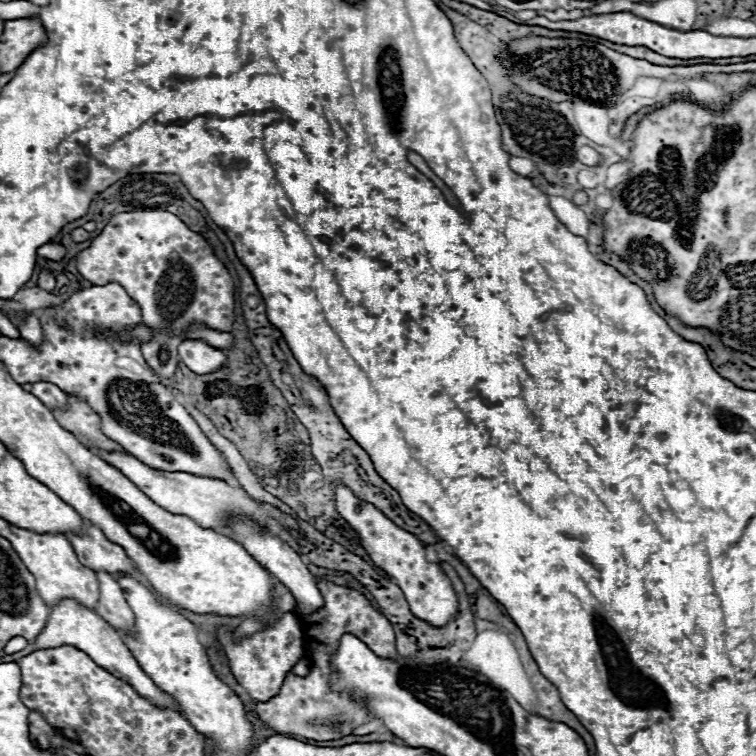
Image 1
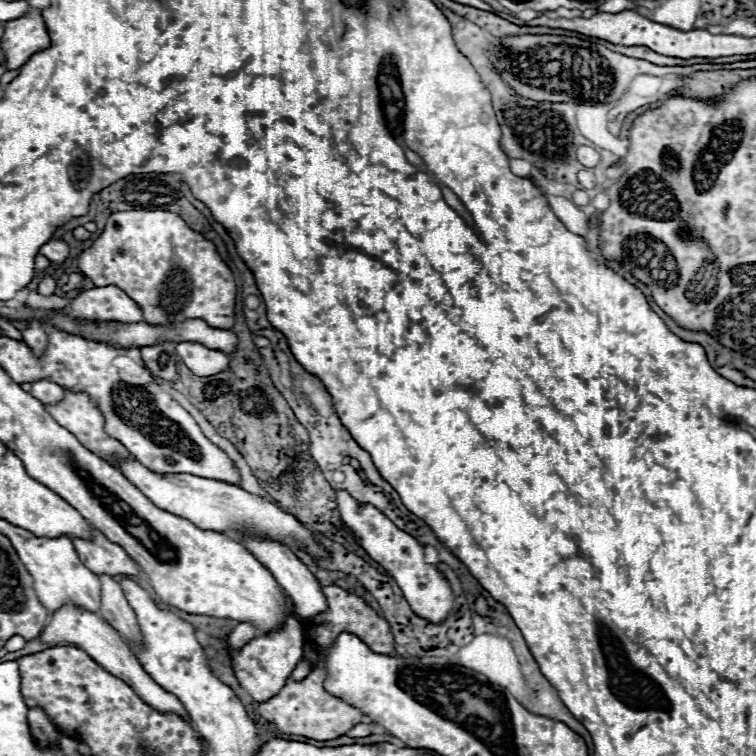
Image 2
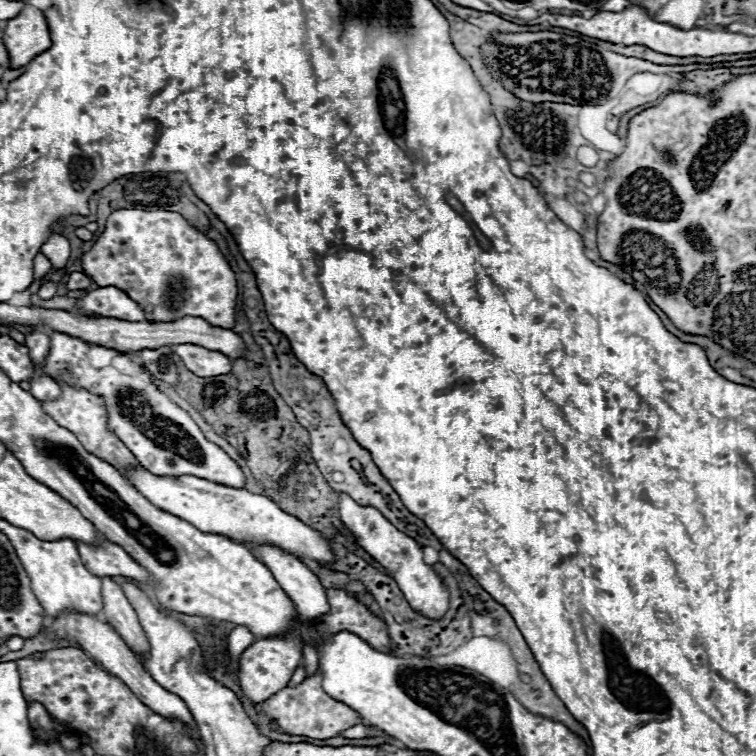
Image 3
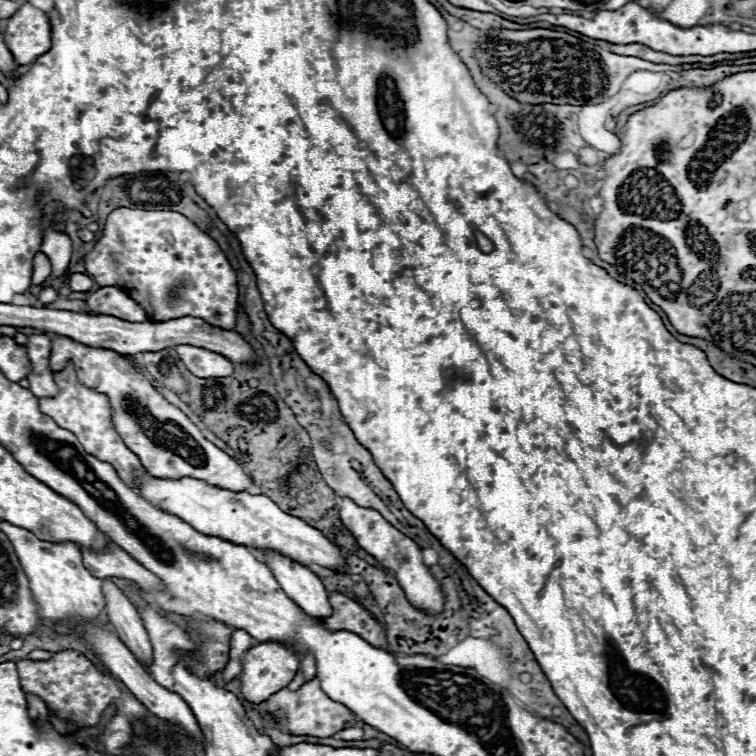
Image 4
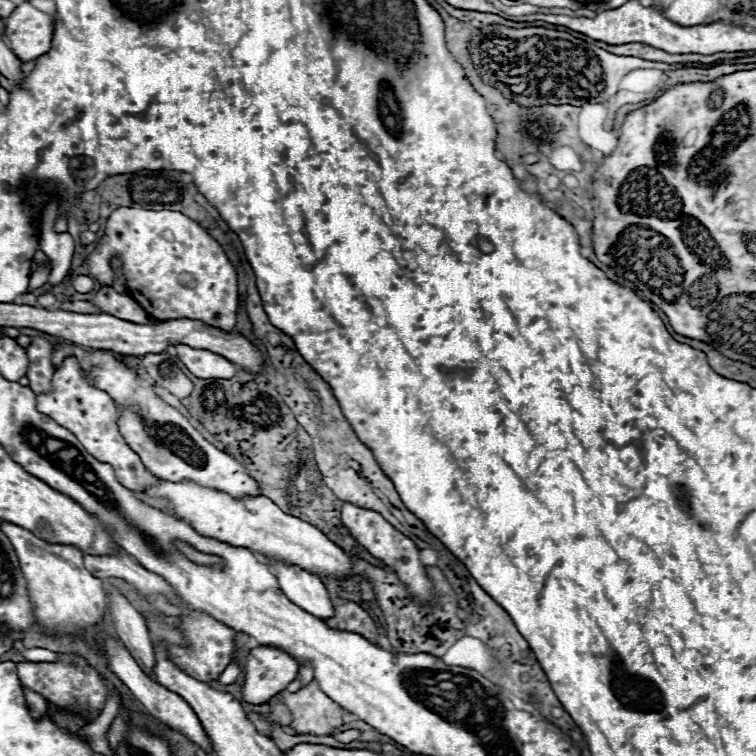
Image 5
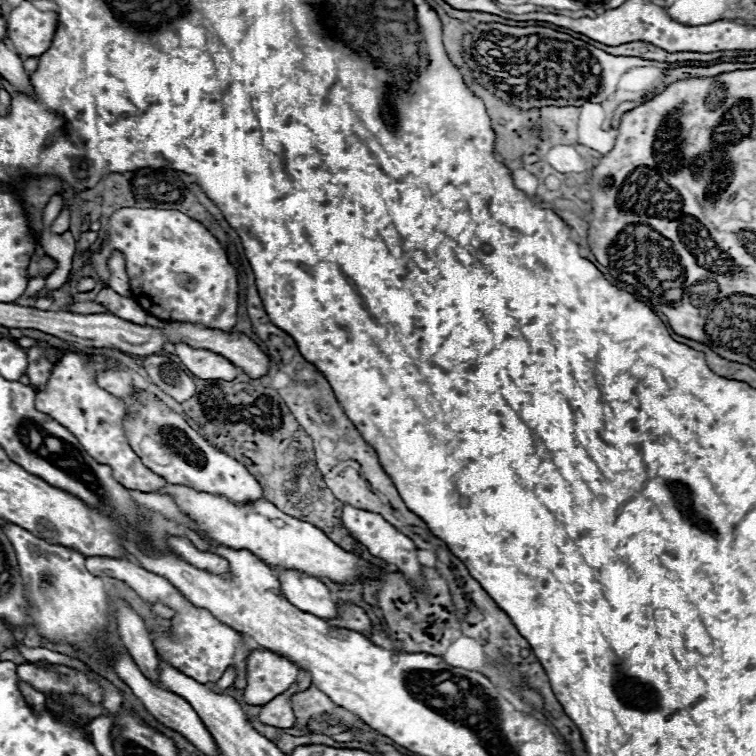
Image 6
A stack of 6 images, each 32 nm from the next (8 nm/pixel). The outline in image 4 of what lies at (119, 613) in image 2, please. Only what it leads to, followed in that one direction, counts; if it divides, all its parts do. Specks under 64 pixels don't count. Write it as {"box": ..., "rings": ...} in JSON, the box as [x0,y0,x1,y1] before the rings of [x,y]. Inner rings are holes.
{"box":[102,580,152,668],"rings":[[[104,580],[102,592],[106,598],[106,616],[116,628],[116,634],[138,658],[138,662],[144,668],[148,668],[152,656],[152,644],[148,640],[148,632],[142,624],[142,618],[138,616],[138,610],[110,580]]]}

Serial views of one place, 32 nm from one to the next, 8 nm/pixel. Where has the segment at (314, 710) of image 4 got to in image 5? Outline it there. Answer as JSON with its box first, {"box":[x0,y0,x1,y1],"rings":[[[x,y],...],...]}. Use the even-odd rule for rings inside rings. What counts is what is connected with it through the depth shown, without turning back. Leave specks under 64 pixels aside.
{"box":[274,682,346,736],"rings":[[[310,682],[306,688],[294,694],[280,692],[274,698],[284,698],[284,704],[292,712],[290,728],[294,728],[298,734],[328,736],[330,730],[344,724],[346,710],[320,692],[316,682]]]}

